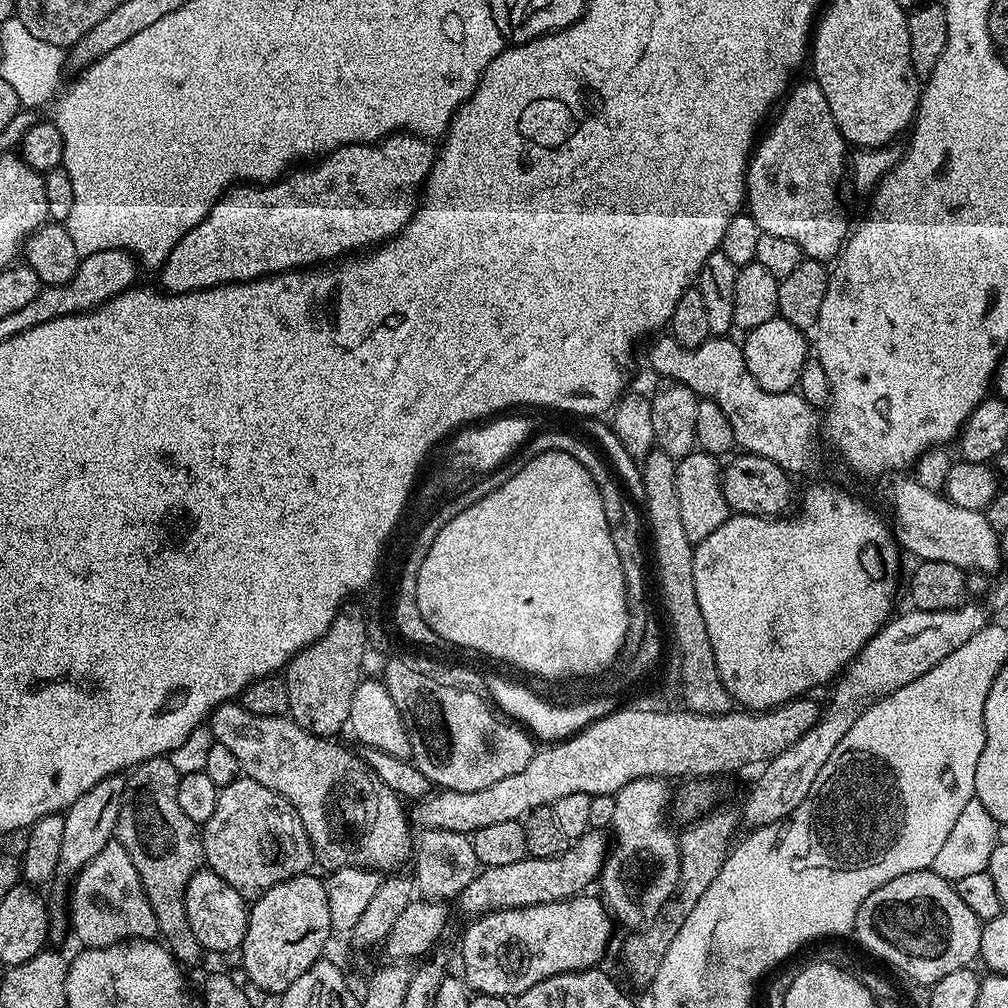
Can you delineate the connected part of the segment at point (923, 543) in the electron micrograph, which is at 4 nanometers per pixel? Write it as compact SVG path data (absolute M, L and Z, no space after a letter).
M900 474L889 480L892 481L885 486L884 496L888 499L888 508L892 511L893 518L896 519L894 539L907 555L909 552L916 556L917 561L950 562L968 574L996 574L1001 571L1002 536L994 530L994 526L990 526L983 512L962 510L962 506L954 506L947 496L926 490L926 486L922 486L911 475Z

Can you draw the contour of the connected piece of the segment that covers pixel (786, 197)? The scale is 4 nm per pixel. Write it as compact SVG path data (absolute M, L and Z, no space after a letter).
M815 78L807 79L789 87L775 113L776 121L774 116L767 125L768 133L766 128L752 149L744 174L746 211L754 218L754 222L758 222L761 232L778 234L778 238L787 238L796 243L809 260L832 262L839 256L844 248L844 241L850 235L850 223L848 224L848 216L844 213L844 200L840 197L840 183L843 180L845 183L846 180L850 148L834 122L834 114L830 114L830 102L826 102L822 86L818 86Z

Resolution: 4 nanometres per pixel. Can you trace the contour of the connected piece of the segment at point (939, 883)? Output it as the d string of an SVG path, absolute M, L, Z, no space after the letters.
M925 870L902 874L886 882L886 886L878 886L878 890L874 890L874 894L870 894L870 898L866 898L858 910L854 937L870 955L893 964L910 979L931 986L946 978L946 974L954 974L954 970L969 967L973 963L971 960L975 961L979 957L981 927L982 922L974 910L970 910L970 906L958 898L955 883L934 871Z

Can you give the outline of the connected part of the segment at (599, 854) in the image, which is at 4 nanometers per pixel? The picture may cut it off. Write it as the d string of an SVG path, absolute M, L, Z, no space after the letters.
M589 830L585 836L579 836L571 841L559 854L554 856L528 856L523 860L507 866L494 866L493 868L481 867L475 878L462 890L458 897L458 905L464 912L469 912L469 917L482 916L486 912L495 912L497 908L525 908L526 906L538 906L549 904L559 900L570 900L589 891L588 888L600 879L600 872L604 868L610 851L610 840L597 830Z

